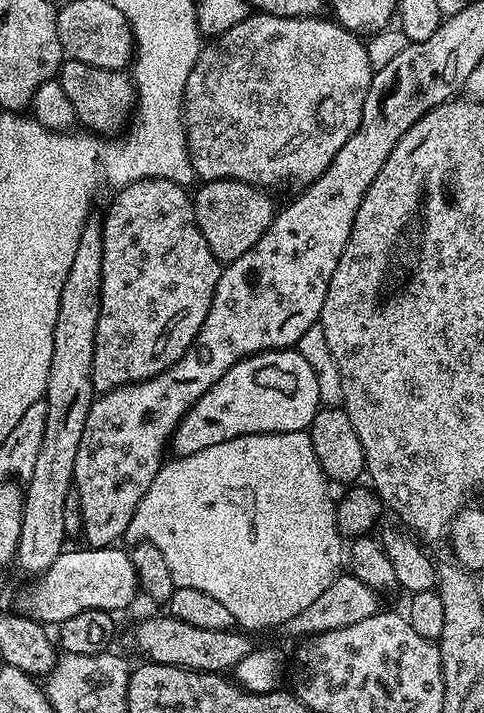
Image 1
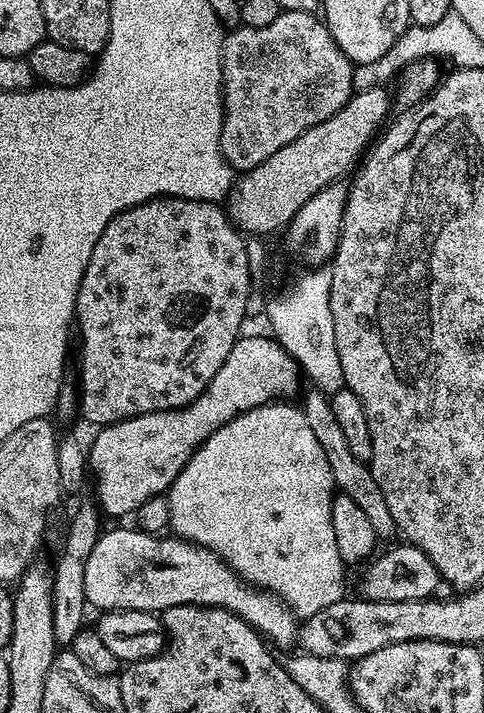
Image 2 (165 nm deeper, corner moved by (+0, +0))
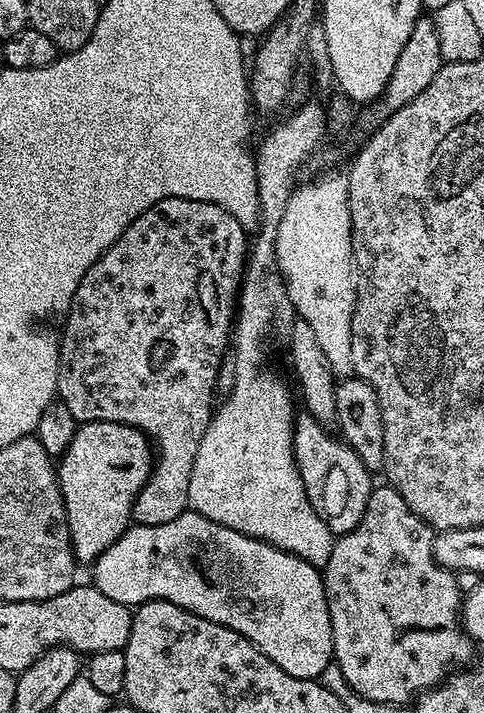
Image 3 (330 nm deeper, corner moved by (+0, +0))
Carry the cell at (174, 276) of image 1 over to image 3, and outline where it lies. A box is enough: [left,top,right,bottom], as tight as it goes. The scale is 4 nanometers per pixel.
[56,198,250,526]

